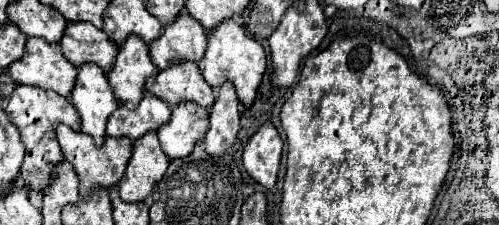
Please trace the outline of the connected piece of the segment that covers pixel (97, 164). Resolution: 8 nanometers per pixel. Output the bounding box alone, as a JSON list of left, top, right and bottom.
[57,126,133,200]

